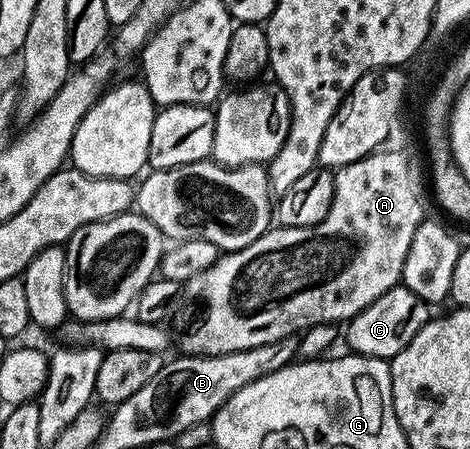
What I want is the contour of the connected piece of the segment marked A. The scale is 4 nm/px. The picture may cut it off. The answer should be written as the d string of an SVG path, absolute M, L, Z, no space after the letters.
M405 152L398 154L370 153L367 157L358 162L348 163L347 166L339 168L334 176L334 197L331 199L331 206L328 207L327 217L322 222L314 226L292 226L290 228L271 227L267 229L260 239L248 243L248 247L223 252L208 267L208 271L200 271L200 275L192 275L181 286L180 302L182 306L178 309L178 337L176 333L176 345L179 345L181 352L186 355L220 356L230 352L244 352L249 348L262 347L273 341L282 339L286 335L292 335L299 331L305 331L312 325L324 325L327 323L346 323L368 303L380 299L384 291L388 291L393 285L399 284L404 271L404 261L408 259L408 247L412 247L412 235L422 226L424 214L422 214L422 201L418 198L418 185L414 182L414 173L410 170L410 165L406 162Z

